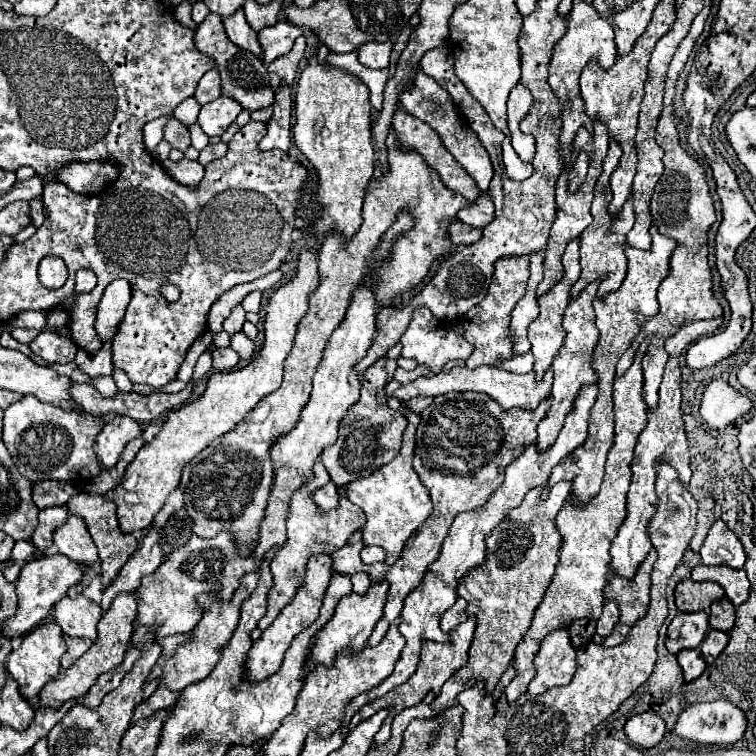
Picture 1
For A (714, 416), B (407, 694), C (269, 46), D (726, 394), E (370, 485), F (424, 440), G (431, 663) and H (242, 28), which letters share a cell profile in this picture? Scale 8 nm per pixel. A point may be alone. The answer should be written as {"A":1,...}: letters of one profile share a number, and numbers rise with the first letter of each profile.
{"A":1,"B":2,"C":3,"D":1,"E":4,"F":5,"G":2,"H":6}

